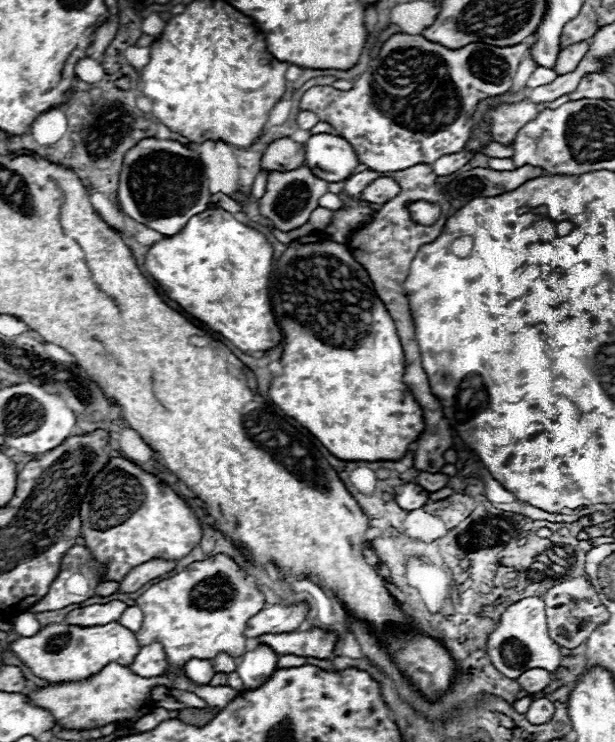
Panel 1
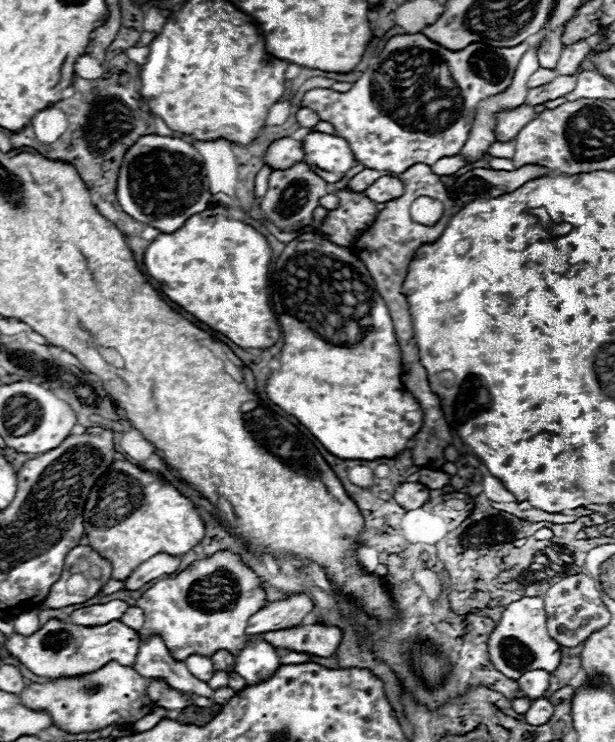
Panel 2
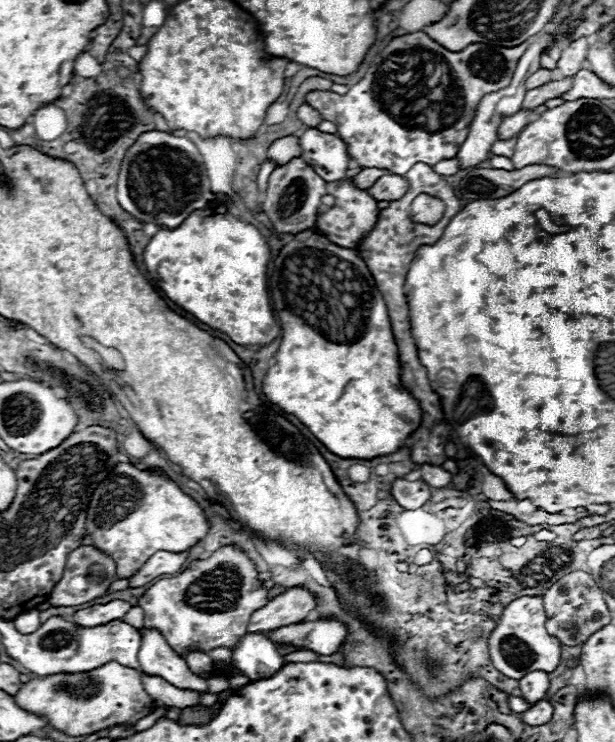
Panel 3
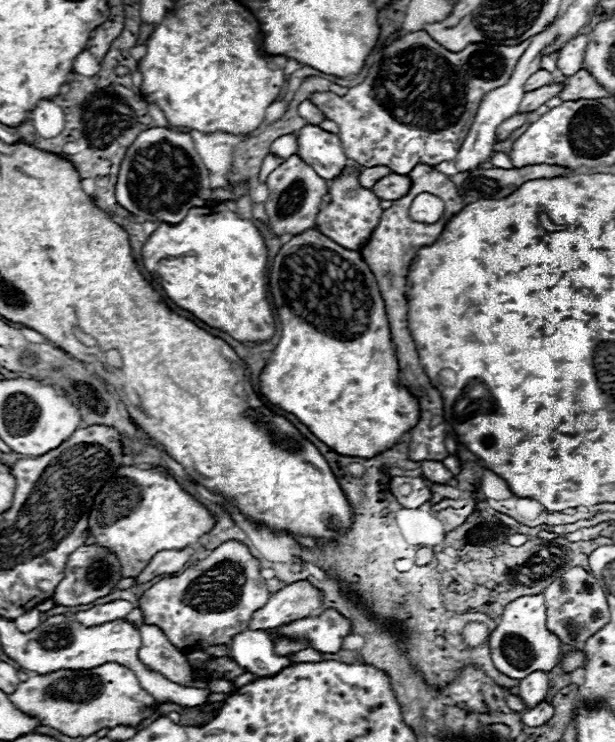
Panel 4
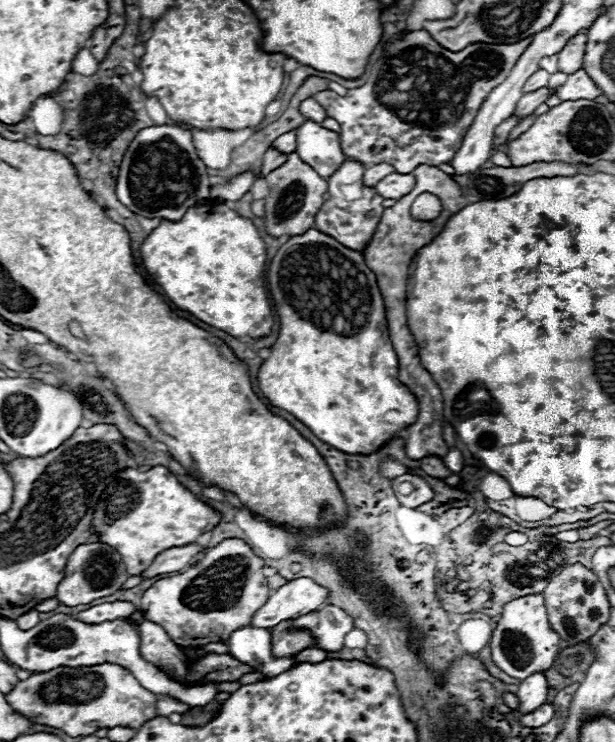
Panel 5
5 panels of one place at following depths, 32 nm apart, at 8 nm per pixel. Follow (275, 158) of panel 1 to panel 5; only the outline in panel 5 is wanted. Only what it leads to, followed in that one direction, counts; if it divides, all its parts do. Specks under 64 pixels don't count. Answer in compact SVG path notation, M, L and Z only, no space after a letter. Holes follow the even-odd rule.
M290 130L288 134L282 134L280 138L276 138L274 146L276 146L280 152L284 152L284 154L296 152L296 132Z

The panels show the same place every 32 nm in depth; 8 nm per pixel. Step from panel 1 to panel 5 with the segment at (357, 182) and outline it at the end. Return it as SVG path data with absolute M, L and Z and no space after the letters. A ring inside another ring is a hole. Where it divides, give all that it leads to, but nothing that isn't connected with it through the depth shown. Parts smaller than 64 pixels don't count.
M386 162L376 164L376 166L372 166L372 168L368 168L368 170L364 172L364 184L376 186L376 182L380 182L384 176L388 176L388 174L392 174L392 172L394 172L394 166L392 166L392 164L386 164Z

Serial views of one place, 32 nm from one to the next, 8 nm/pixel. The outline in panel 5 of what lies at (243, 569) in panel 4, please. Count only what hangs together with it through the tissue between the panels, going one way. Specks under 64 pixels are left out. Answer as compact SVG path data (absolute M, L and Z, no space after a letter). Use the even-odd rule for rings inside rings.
M226 538L184 572L152 584L142 596L140 610L144 618L164 626L178 646L226 642L236 628L248 626L252 614L268 600L270 588L262 570L264 560L244 540Z

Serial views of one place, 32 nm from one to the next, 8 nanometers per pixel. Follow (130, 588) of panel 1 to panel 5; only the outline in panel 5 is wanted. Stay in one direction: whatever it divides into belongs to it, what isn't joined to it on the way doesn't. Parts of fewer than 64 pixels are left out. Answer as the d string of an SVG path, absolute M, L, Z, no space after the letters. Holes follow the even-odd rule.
M188 544L188 546L176 546L176 548L170 548L170 550L164 550L156 556L156 560L144 570L144 576L146 578L154 578L158 574L168 574L168 572L180 572L184 570L190 560L198 554L206 550L206 546L200 546L200 544Z

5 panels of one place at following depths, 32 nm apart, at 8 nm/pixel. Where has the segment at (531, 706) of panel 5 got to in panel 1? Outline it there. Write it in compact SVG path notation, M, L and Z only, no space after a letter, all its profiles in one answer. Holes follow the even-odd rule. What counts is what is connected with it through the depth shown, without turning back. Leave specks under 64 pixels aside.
M542 668L526 670L524 674L520 674L518 684L522 686L522 690L528 692L528 696L534 698L536 694L540 694L540 692L550 684L550 672L542 670Z

